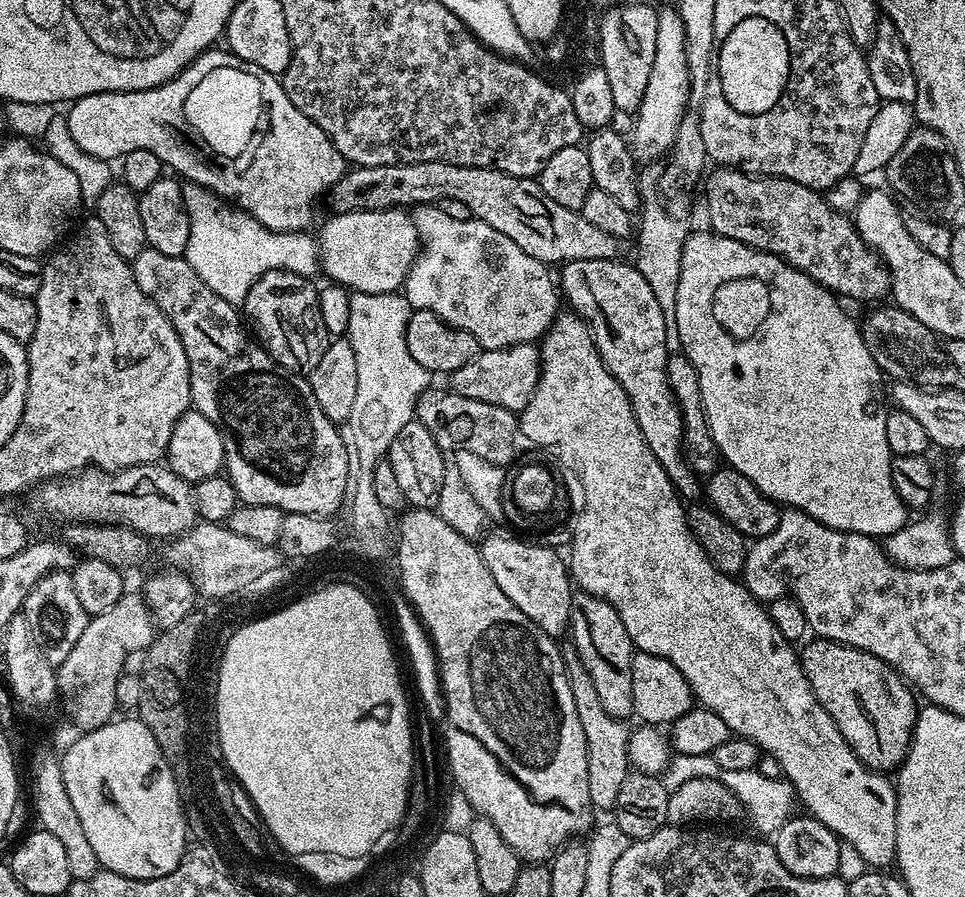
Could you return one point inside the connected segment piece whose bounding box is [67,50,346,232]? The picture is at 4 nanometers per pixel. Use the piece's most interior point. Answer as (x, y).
(222, 122)

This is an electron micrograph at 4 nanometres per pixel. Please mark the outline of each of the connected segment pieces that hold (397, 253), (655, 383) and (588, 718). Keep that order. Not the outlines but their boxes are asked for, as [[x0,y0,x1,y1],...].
[[318,208,420,294],[558,258,702,502],[563,647,630,810]]

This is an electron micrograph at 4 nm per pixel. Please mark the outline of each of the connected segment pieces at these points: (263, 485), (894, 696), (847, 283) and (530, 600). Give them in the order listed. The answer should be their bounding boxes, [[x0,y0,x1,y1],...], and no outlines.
[[131,246,350,516],[798,638,918,774],[704,166,892,300],[479,536,574,638]]

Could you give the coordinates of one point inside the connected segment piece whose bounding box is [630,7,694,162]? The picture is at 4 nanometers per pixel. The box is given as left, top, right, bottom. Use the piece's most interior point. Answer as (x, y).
(657, 120)

